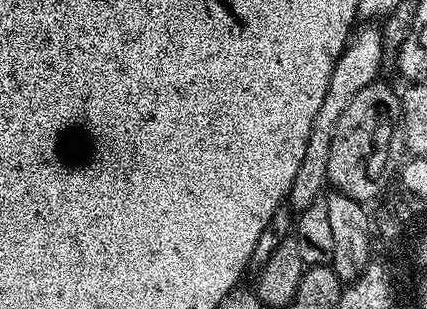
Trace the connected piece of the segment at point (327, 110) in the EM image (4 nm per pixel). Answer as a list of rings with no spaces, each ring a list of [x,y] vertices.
[[[366,23],[355,28],[347,41],[336,67],[332,71],[332,79],[328,79],[328,95],[324,95],[324,103],[320,103],[320,111],[316,111],[316,119],[312,123],[312,131],[308,135],[308,147],[304,150],[304,159],[300,159],[300,171],[296,171],[296,179],[288,194],[288,205],[291,210],[307,209],[313,201],[319,200],[327,188],[326,171],[328,169],[328,151],[332,151],[332,135],[340,123],[340,115],[344,115],[344,107],[352,103],[356,91],[364,91],[373,81],[379,80],[382,69],[382,53],[384,54],[381,28]]]

